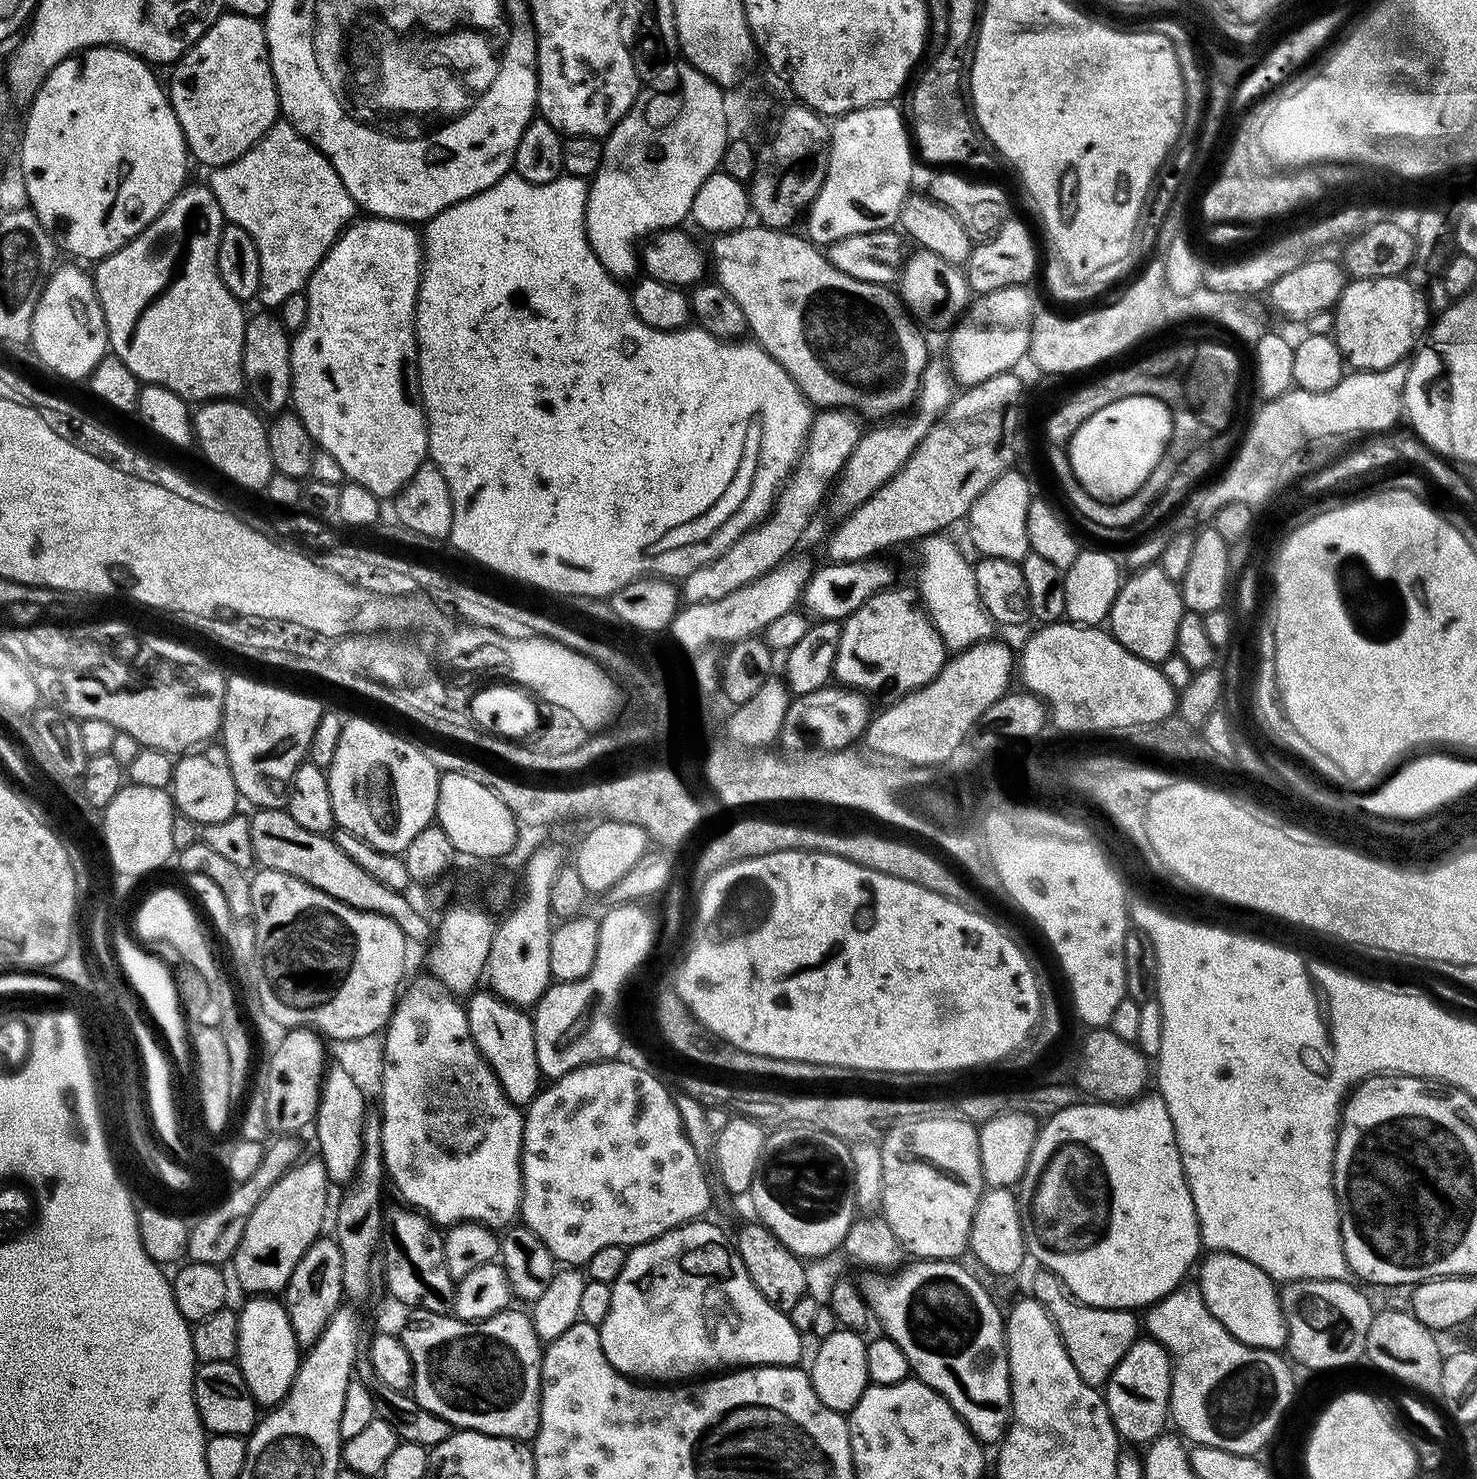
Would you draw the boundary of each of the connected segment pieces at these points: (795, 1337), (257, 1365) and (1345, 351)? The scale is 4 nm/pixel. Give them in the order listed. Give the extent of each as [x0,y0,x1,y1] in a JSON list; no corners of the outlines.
[[598,1218,804,1382],[235,1294,302,1410],[1334,276,1430,372]]

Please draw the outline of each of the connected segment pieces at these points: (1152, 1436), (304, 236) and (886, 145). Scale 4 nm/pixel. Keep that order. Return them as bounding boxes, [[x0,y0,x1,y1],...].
[[1104,1337,1172,1446],[207,122,358,310],[802,102,914,246]]

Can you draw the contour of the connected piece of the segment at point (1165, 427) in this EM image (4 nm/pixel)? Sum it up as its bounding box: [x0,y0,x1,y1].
[1066,394,1174,502]

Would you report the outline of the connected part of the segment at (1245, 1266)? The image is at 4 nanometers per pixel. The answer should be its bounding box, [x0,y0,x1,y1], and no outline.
[1198,1251,1288,1352]

